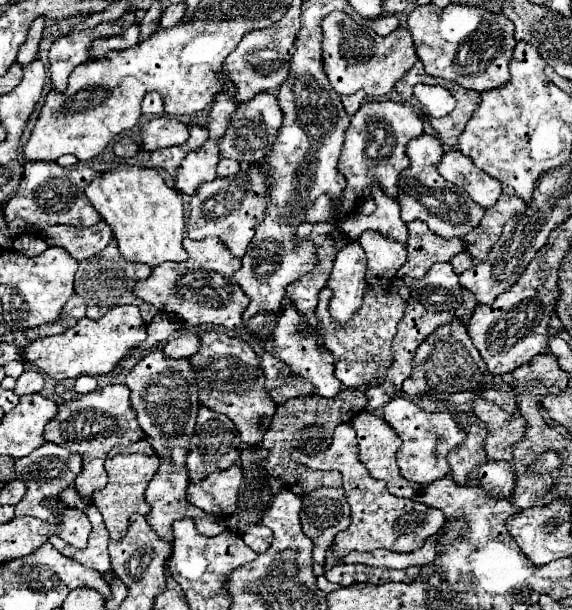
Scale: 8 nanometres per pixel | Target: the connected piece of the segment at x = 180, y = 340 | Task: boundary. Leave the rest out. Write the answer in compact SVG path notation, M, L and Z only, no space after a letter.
M192 328L174 340L170 338L164 344L164 354L170 358L192 358L198 348L200 348L200 330Z

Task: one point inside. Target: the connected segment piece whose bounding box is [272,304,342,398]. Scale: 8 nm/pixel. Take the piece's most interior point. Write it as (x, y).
(304, 357)

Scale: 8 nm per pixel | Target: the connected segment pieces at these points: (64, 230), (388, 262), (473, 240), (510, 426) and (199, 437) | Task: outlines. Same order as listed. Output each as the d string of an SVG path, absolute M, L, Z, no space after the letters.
M102 220L88 228L76 228L76 226L52 226L42 232L42 238L48 246L60 246L68 250L78 262L92 258L106 248L106 244L112 238L110 226Z
M364 232L358 238L360 246L368 256L366 282L368 284L390 284L394 274L406 260L406 248L396 244L378 232Z
M502 194L500 200L486 210L482 222L466 236L466 250L472 254L474 260L484 260L484 256L492 250L496 240L500 238L500 232L504 224L512 216L522 216L526 204L518 196Z
M482 398L472 402L472 412L486 424L488 438L486 438L486 454L490 460L506 460L510 462L512 446L520 442L526 432L528 424L518 414L508 414L504 408L490 404Z
M200 406L198 410L198 420L196 420L196 430L192 434L192 446L188 452L188 476L192 482L198 482L200 478L204 478L206 474L218 470L218 468L228 468L232 464L236 464L236 460L240 460L240 452L244 450L244 442L240 440L240 434L236 432L236 426L232 424L232 420L228 420L228 416L218 414L210 408Z

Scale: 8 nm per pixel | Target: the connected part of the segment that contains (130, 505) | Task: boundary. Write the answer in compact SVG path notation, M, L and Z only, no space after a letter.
M146 440L136 442L132 446L126 446L126 448L122 448L122 446L112 448L108 452L108 458L106 458L108 484L106 484L106 488L98 490L92 496L92 502L100 510L112 540L118 540L120 536L124 536L124 532L128 530L128 522L130 522L132 514L146 516L150 512L150 506L144 500L144 492L146 492L152 476L156 474L158 466L160 466L160 458L154 452L154 448L150 446L150 442L146 442Z

